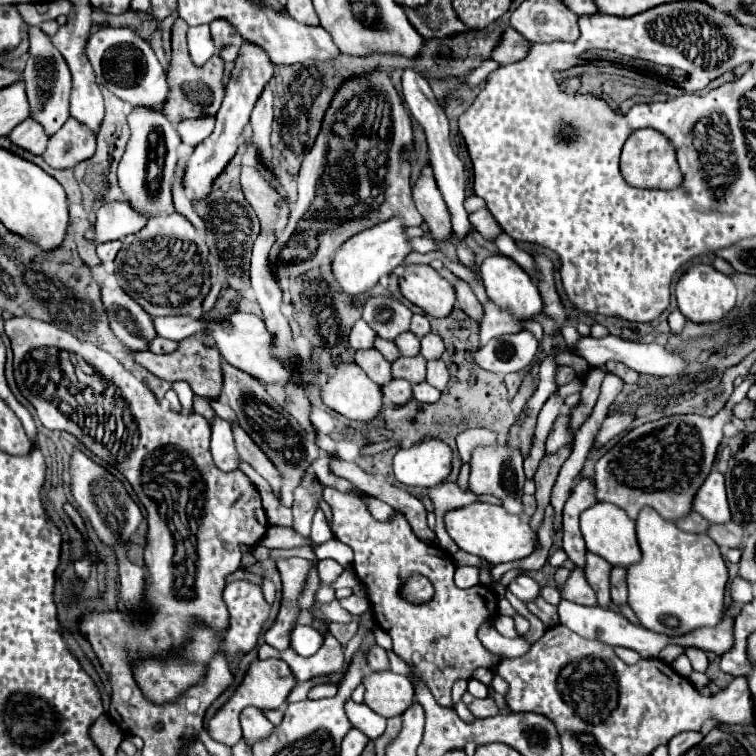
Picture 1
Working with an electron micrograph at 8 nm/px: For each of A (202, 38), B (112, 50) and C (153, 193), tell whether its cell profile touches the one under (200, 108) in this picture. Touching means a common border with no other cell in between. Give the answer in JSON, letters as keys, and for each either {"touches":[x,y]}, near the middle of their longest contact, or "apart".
{"A":{"touches":[190,56]},"B":{"touches":[169,91]},"C":{"touches":[167,119]}}

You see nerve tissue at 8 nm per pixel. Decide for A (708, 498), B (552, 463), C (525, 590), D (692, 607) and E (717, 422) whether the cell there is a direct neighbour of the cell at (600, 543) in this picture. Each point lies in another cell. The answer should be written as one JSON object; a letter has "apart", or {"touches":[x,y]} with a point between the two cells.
{"A":"apart","B":"apart","C":"apart","D":{"touches":[637,544]},"E":{"touches":[618,507]}}

